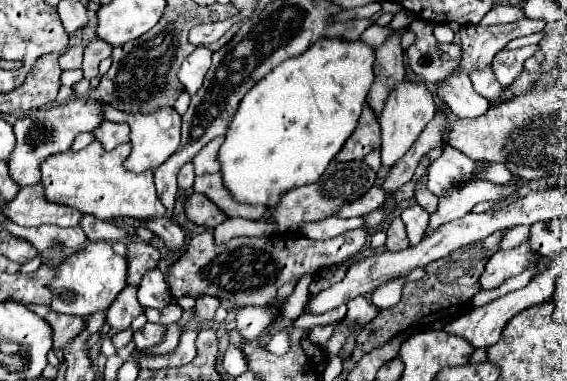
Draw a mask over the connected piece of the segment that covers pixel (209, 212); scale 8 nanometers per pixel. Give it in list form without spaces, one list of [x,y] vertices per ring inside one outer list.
[[[192,194],[190,200],[186,202],[186,216],[194,224],[206,228],[216,228],[220,222],[228,218],[224,212],[220,212],[220,208],[216,208],[216,204],[212,204],[212,200],[208,200],[208,196],[200,194]]]

